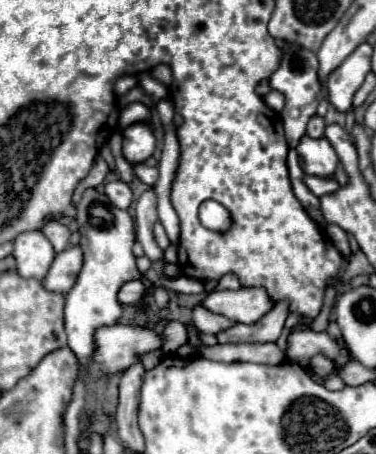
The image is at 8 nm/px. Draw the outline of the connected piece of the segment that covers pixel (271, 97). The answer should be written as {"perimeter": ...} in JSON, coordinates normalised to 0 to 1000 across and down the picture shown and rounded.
{"perimeter":[[[721,198],[705,216],[699,216],[705,225],[710,225],[710,233],[715,238],[726,238],[731,247],[747,247],[753,242],[753,225],[758,225],[758,211],[747,207],[747,203],[731,203],[731,198]]]}

